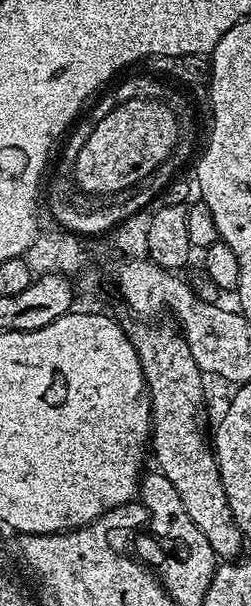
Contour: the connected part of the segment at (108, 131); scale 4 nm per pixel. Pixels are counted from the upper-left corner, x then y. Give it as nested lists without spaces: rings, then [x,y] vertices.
[[[133,99],[117,105],[93,128],[89,140],[74,151],[73,179],[89,195],[115,195],[137,184],[173,153],[181,125],[164,101]]]

